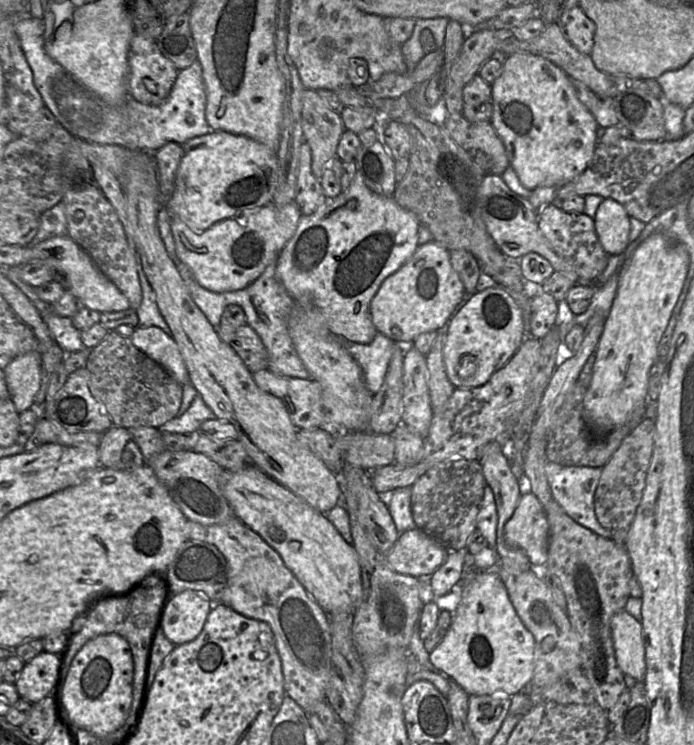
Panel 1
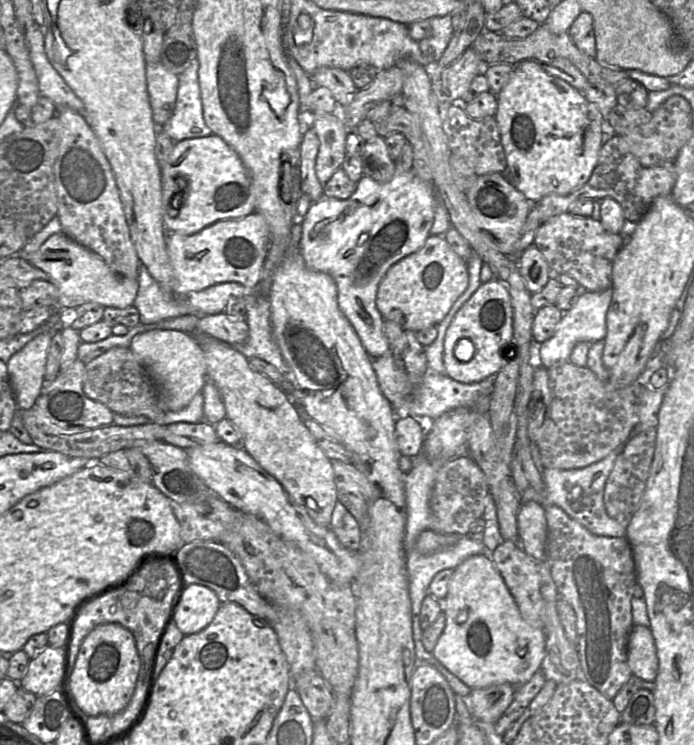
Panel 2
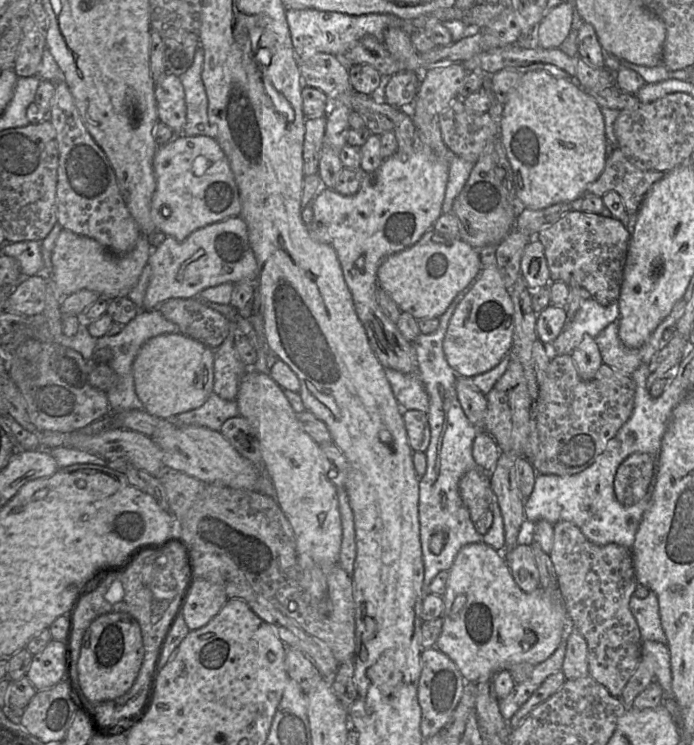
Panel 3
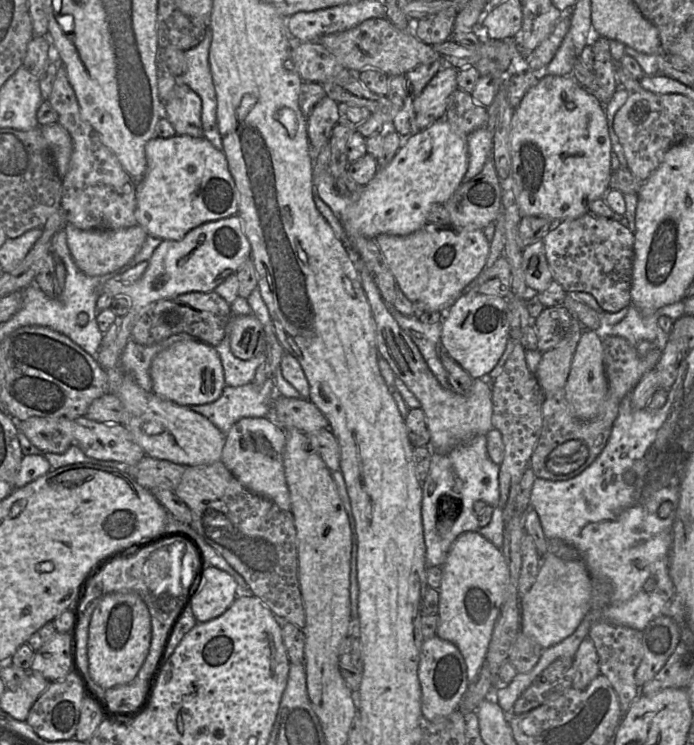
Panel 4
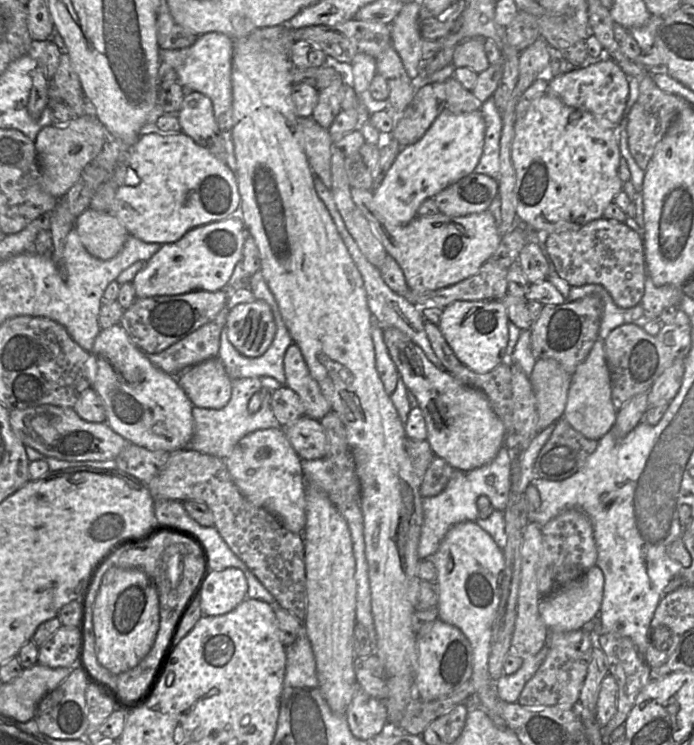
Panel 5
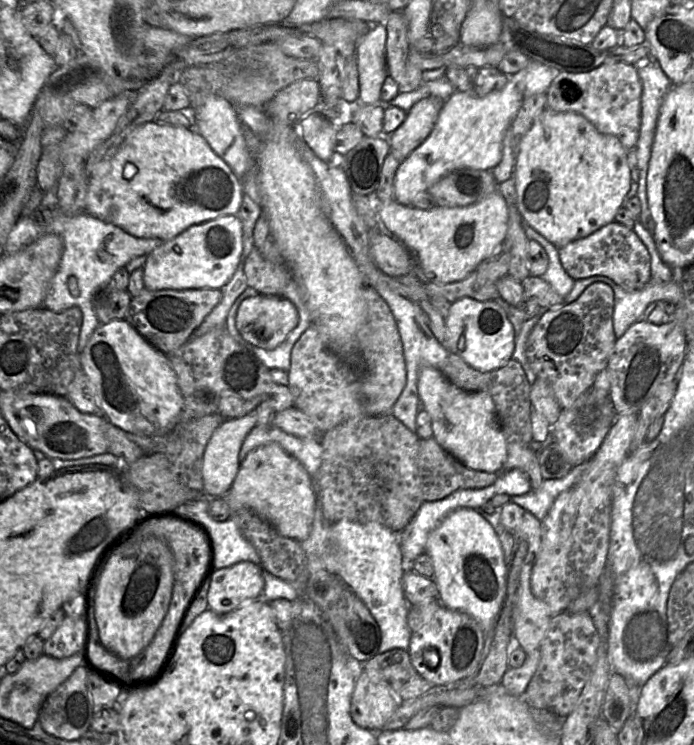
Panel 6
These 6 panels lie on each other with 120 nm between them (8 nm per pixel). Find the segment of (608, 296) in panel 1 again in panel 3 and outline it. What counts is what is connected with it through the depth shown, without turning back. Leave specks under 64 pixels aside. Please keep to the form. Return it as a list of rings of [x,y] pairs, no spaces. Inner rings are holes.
[[[593,298],[582,299],[574,317],[551,344],[544,344],[549,359],[571,355],[585,336],[596,338],[608,325],[619,319],[618,301],[602,306]]]

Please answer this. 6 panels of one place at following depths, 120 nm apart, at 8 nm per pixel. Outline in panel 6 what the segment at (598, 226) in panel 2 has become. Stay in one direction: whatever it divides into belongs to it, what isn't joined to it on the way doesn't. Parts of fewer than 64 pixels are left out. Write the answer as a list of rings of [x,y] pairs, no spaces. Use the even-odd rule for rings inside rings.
[[[615,221],[558,250],[561,264],[573,280],[605,276],[627,292],[641,290],[651,280],[651,258],[645,244],[633,229]]]

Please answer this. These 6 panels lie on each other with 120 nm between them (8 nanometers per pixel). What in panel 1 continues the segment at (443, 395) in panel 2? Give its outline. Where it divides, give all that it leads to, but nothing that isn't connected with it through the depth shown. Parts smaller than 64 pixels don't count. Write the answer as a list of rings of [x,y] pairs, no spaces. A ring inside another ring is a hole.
[[[377,334],[369,344],[348,340],[343,340],[342,343],[360,366],[366,388],[373,395],[376,394],[384,382],[396,343],[382,334]]]

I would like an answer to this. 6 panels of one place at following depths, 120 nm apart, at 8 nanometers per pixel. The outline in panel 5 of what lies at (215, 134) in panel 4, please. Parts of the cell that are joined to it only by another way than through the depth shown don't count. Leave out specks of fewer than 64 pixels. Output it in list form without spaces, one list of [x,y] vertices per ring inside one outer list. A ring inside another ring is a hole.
[[[209,32],[199,35],[195,43],[189,47],[173,50],[160,49],[160,56],[161,62],[169,64],[175,70],[178,82],[185,90],[200,92],[211,100],[227,157],[225,133],[228,131],[231,134],[232,128],[233,40],[220,32]]]

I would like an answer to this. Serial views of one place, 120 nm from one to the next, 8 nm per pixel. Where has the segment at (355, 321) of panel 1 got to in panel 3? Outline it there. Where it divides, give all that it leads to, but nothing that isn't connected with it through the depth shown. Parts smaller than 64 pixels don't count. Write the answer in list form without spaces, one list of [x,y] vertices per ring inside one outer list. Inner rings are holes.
[[[427,147],[414,150],[408,157],[400,157],[397,152],[384,159],[373,172],[367,173],[360,188],[354,195],[343,196],[334,189],[322,187],[313,199],[313,220],[309,226],[311,237],[320,243],[331,245],[339,259],[345,282],[351,292],[355,311],[365,328],[370,346],[384,368],[401,373],[417,373],[416,350],[382,312],[377,300],[377,272],[382,262],[389,256],[414,245],[431,228],[442,214],[449,178],[449,165],[439,160]]]

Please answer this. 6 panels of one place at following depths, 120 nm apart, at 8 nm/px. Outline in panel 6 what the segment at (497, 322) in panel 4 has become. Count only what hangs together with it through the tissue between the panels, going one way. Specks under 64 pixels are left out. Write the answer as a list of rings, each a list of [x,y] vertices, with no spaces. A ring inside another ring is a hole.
[[[469,297],[456,300],[445,319],[448,352],[457,354],[480,372],[504,367],[512,359],[516,335],[503,308],[495,301],[478,301]]]

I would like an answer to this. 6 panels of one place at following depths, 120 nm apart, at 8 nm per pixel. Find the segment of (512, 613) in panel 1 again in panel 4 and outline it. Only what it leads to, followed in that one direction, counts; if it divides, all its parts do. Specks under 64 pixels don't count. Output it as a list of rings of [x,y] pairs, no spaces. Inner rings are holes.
[[[470,531],[464,532],[455,540],[441,568],[437,636],[458,647],[464,657],[470,683],[477,678],[486,659],[509,583],[508,565],[501,549],[479,532]],[[552,553],[541,558],[535,583],[520,598],[521,632],[534,639],[543,649],[570,636],[591,610],[592,577],[580,560],[562,560]]]

